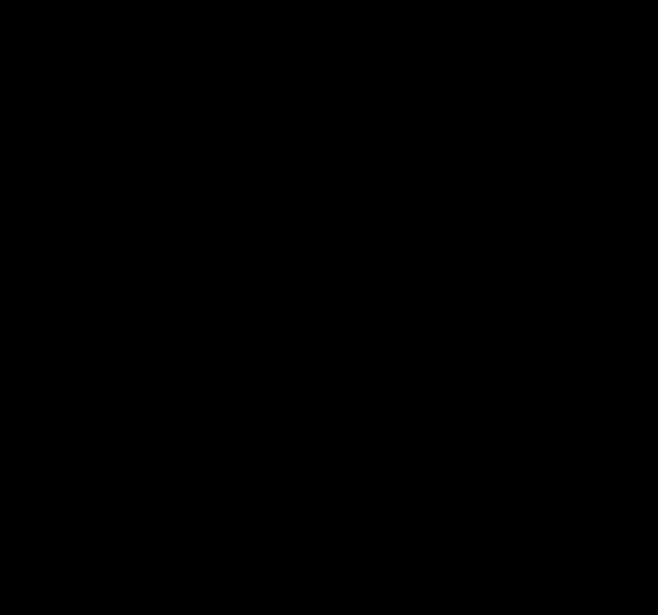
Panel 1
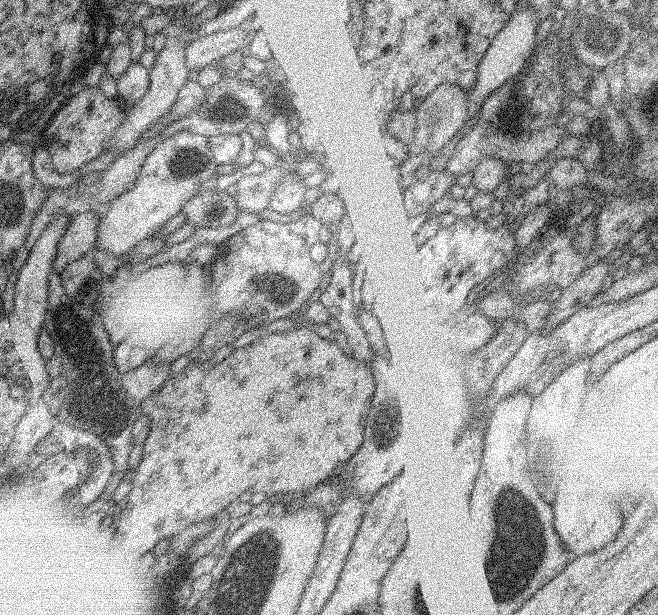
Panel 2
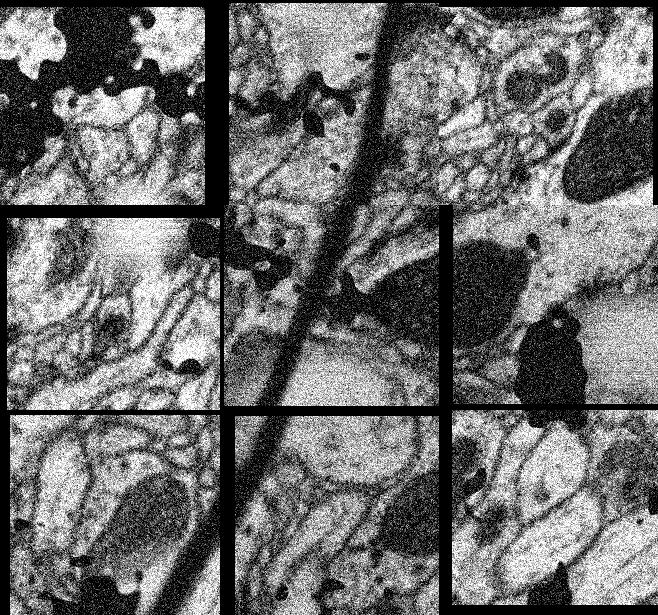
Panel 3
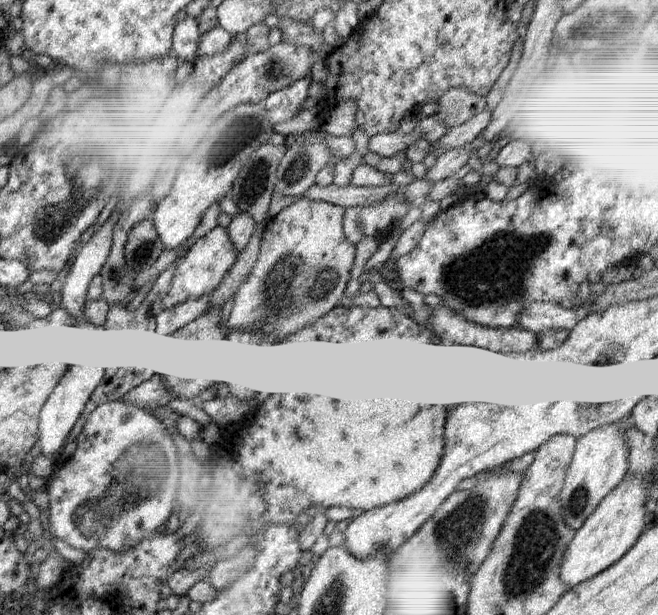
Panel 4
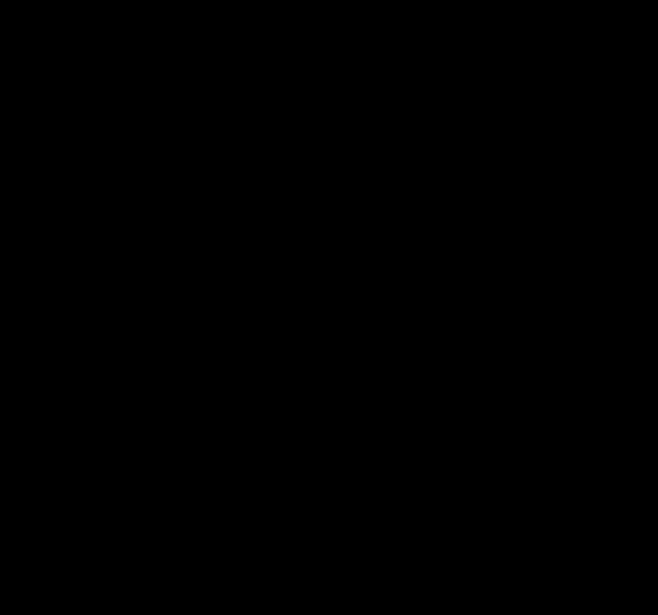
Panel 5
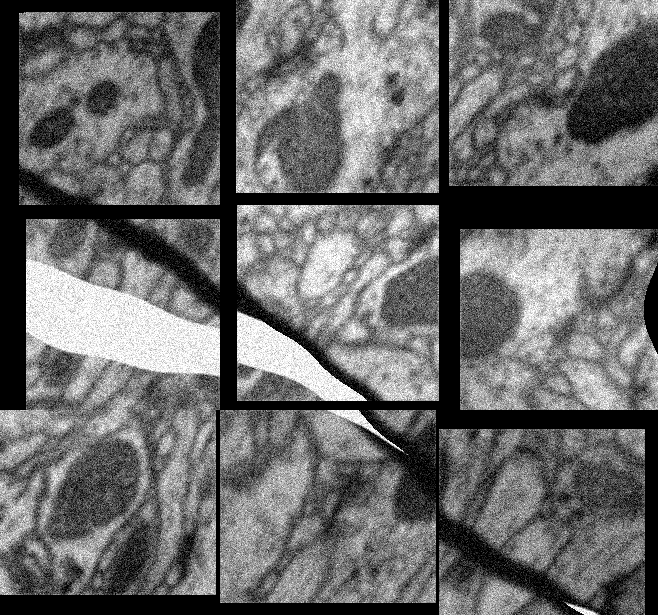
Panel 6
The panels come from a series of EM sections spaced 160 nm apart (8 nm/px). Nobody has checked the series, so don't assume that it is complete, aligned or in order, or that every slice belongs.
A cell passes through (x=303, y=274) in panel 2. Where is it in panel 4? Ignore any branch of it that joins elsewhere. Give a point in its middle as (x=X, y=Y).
(x=305, y=261)

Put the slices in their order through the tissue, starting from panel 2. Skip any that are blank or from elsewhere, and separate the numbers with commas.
2, 4, 3, 6

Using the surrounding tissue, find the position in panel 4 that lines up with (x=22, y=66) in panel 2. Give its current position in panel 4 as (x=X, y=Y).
(x=79, y=27)

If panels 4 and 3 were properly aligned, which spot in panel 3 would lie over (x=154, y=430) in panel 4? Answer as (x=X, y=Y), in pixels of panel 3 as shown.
(x=158, y=464)

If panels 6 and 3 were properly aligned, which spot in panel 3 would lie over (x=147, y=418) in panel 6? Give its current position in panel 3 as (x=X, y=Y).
(x=198, y=468)

